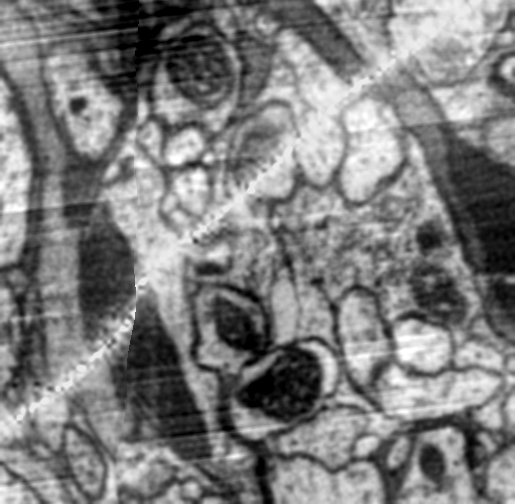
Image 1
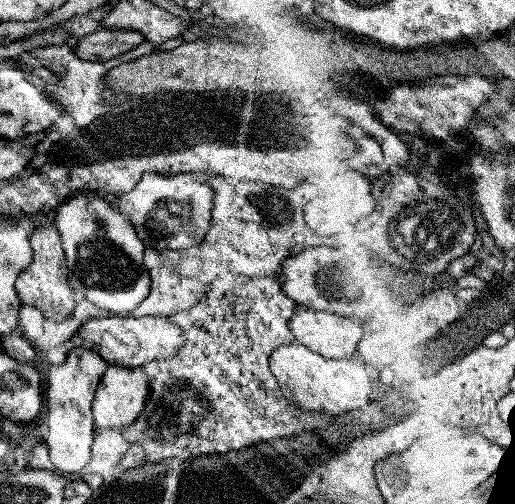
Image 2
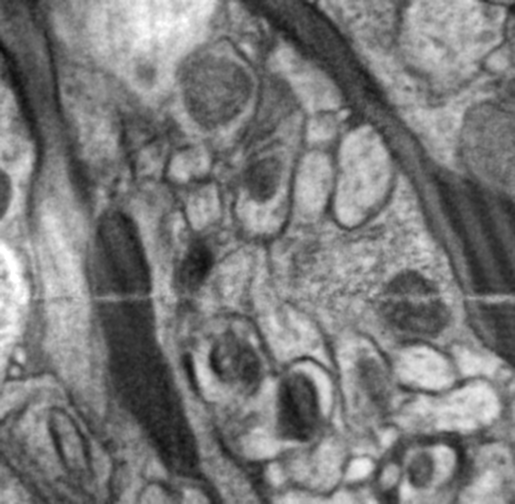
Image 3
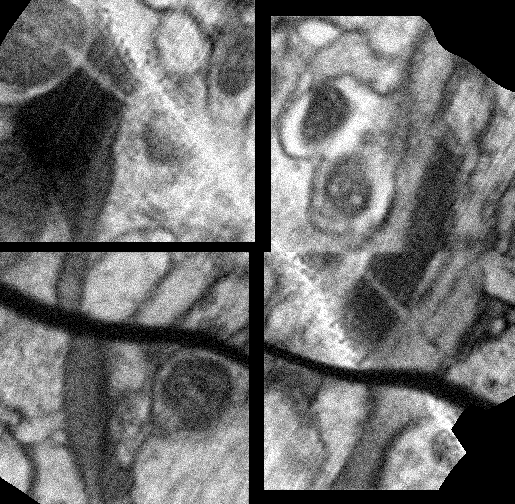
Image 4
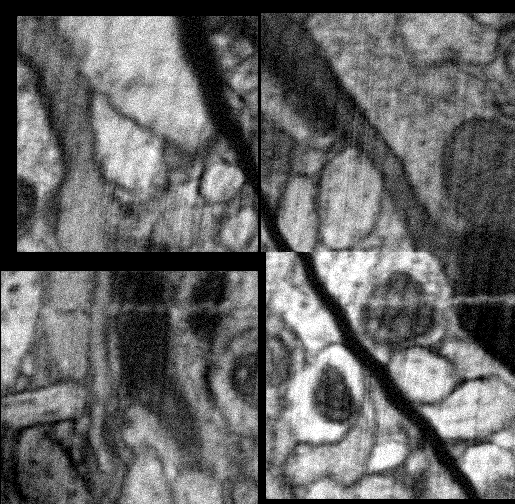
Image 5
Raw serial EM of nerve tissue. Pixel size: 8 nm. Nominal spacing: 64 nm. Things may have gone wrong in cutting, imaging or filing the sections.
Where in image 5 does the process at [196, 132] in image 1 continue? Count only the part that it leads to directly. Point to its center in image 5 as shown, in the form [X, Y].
[220, 184]

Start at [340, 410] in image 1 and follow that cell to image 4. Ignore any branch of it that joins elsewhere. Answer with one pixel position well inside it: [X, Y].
[349, 53]

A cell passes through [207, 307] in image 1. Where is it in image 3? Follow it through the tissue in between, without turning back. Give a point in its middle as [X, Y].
[222, 378]

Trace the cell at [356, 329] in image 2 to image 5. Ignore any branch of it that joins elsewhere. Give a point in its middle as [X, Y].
[293, 237]

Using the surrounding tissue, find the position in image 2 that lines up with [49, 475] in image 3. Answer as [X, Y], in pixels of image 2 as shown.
[85, 16]

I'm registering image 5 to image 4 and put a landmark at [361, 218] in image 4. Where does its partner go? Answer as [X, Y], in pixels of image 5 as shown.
[226, 363]

